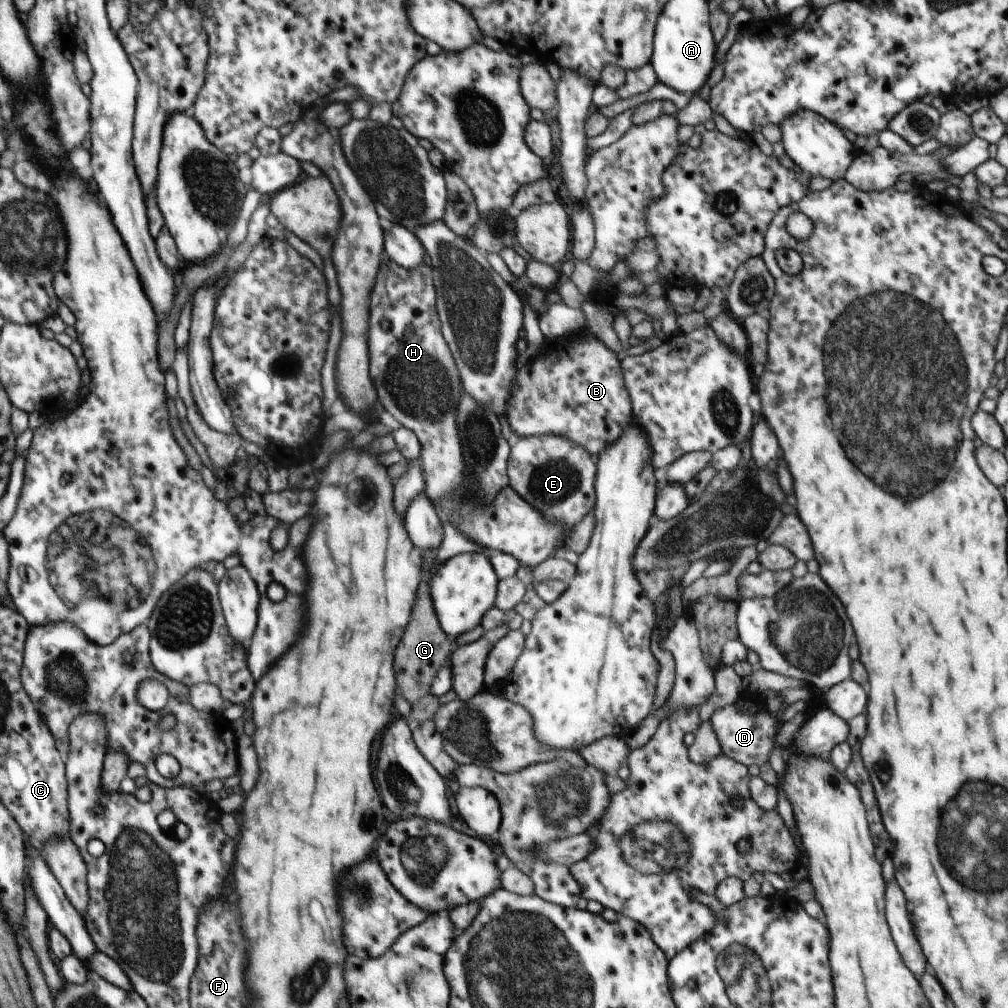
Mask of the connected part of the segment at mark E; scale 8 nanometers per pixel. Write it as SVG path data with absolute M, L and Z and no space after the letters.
M542 434L542 436L522 436L511 447L507 460L507 474L512 487L530 506L534 506L538 512L544 514L546 520L558 524L564 522L564 526L572 528L577 522L592 510L596 504L595 478L597 466L595 458L588 454L586 448L574 444L566 436L558 434Z

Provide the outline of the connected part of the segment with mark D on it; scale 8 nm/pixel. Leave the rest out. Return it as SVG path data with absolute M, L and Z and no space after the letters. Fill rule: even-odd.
M735 704L724 706L722 710L716 710L710 718L710 724L716 732L716 738L720 742L722 753L728 758L743 765L756 765L761 767L768 762L768 756L776 744L776 735L779 732L779 723L770 716L752 716L750 712L744 712Z

